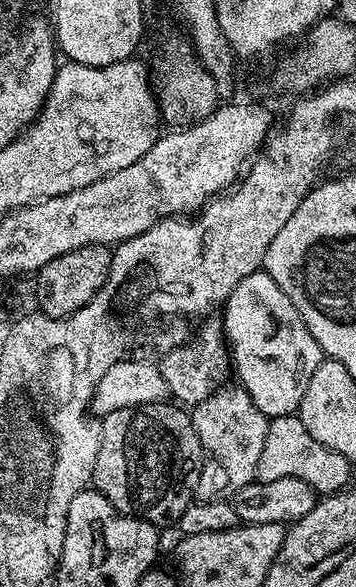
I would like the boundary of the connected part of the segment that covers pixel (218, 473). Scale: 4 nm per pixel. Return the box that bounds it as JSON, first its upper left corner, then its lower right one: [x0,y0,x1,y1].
[189,385,267,499]

